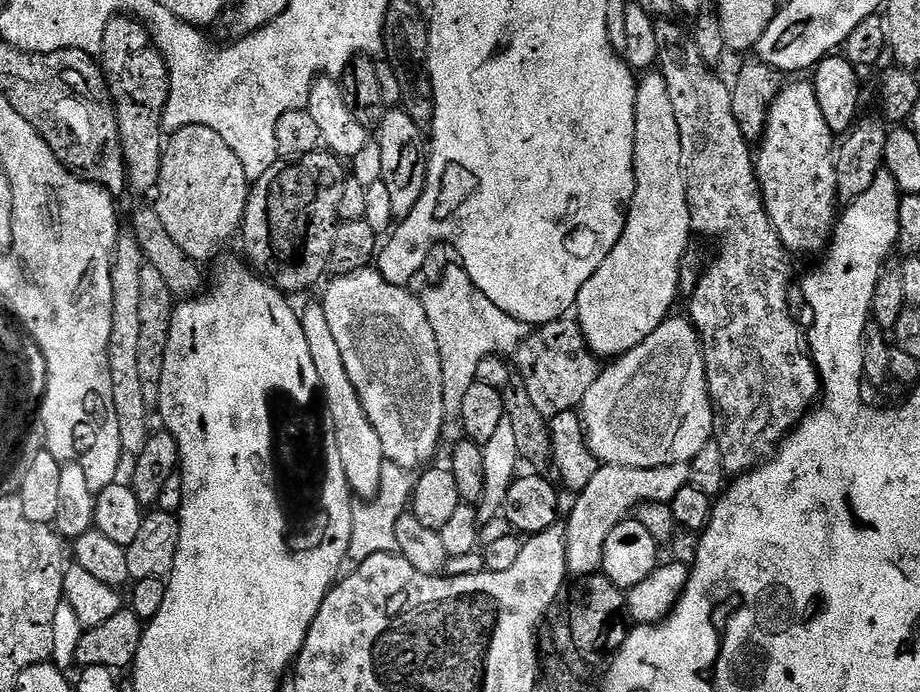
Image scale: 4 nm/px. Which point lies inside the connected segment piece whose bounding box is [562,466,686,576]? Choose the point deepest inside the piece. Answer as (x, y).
(611, 492)

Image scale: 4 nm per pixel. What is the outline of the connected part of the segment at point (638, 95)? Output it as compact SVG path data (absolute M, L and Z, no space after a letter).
M656 70L649 71L645 76L648 77L641 82L640 89L634 92L634 115L630 120L630 195L626 200L624 229L618 238L618 242L610 250L608 257L602 262L602 266L598 266L598 270L594 270L592 277L582 286L582 290L578 294L574 305L576 320L580 323L580 332L584 335L584 340L588 343L589 350L597 352L600 356L608 356L607 358L623 356L624 353L634 350L634 346L638 346L638 342L642 342L647 336L654 334L654 330L658 330L658 326L669 319L671 312L668 311L672 308L672 302L678 298L677 279L680 261L686 256L686 250L684 250L685 225L682 223L682 220L682 225L680 225L680 220L676 217L676 208L672 205L672 192L668 189L668 176L670 180L670 132L666 127L665 105L668 103L668 99L666 98L666 82L661 78L659 71Z

